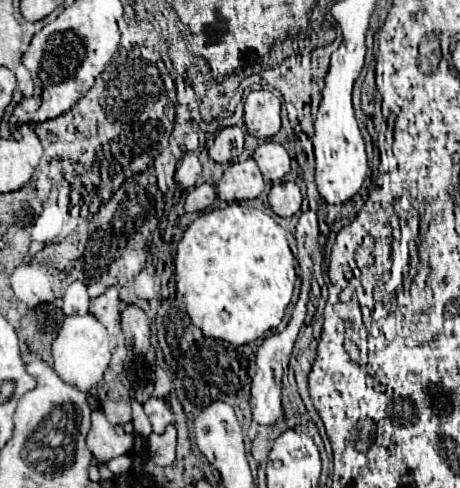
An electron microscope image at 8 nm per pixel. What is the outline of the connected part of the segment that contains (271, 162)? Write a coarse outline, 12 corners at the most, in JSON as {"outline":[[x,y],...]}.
{"outline":[[263,142],[253,158],[267,182],[289,172],[281,144]]}

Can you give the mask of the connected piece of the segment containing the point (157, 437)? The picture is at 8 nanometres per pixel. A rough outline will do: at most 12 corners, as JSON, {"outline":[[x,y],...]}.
{"outline":[[177,428],[149,436],[151,460],[157,466],[175,462]]}

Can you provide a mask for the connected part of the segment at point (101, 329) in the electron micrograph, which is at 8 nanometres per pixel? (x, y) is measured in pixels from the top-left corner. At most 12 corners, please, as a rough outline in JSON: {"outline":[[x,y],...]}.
{"outline":[[67,316],[53,342],[59,378],[83,392],[103,380],[109,334]]}

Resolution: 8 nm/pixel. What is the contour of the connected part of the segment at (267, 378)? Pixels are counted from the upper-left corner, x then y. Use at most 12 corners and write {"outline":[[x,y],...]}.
{"outline":[[299,298],[287,328],[257,350],[251,412],[257,424],[283,416],[282,378],[307,314]]}

